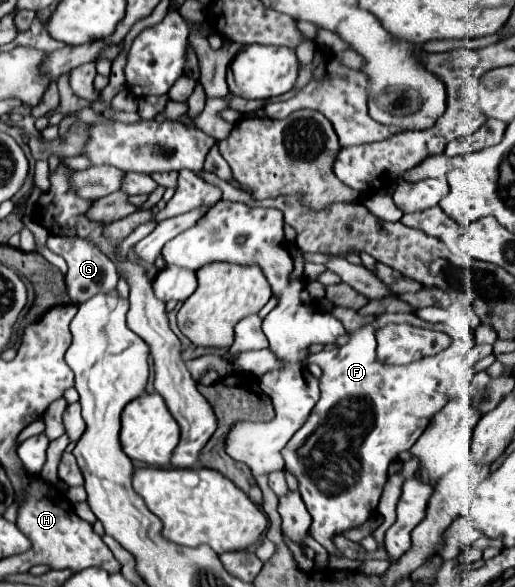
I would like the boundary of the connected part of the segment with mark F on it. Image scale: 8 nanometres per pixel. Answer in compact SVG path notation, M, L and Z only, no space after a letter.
M380 314L376 320L368 322L366 326L348 332L346 346L334 348L334 350L320 350L310 356L308 362L314 362L322 368L320 378L320 390L322 396L314 410L310 412L304 426L288 440L288 444L282 448L282 456L286 462L286 470L290 470L298 478L298 490L300 496L312 516L310 536L316 538L330 556L342 556L334 544L334 536L348 532L352 528L358 528L364 524L370 514L376 510L382 488L386 484L386 470L392 460L398 458L398 452L410 450L412 444L418 440L418 436L426 430L426 424L430 418L442 410L448 402L446 388L448 388L448 376L440 368L442 356L460 356L460 346L450 346L448 350L440 352L438 356L430 356L422 362L414 362L412 366L382 366L376 360L376 340L374 340L374 328L380 328L382 324L394 322L400 314Z

